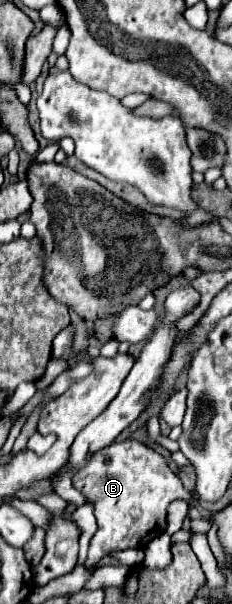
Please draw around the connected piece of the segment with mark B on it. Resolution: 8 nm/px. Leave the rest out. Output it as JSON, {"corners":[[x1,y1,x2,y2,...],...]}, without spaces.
{"corners":[[135,439,111,443,97,451,85,469,75,471,73,485,93,505,99,525,91,539,89,557,85,561,87,567,95,567,107,549,139,549,147,545,167,529,167,507,177,499,191,499,179,475,171,471,167,459]]}

